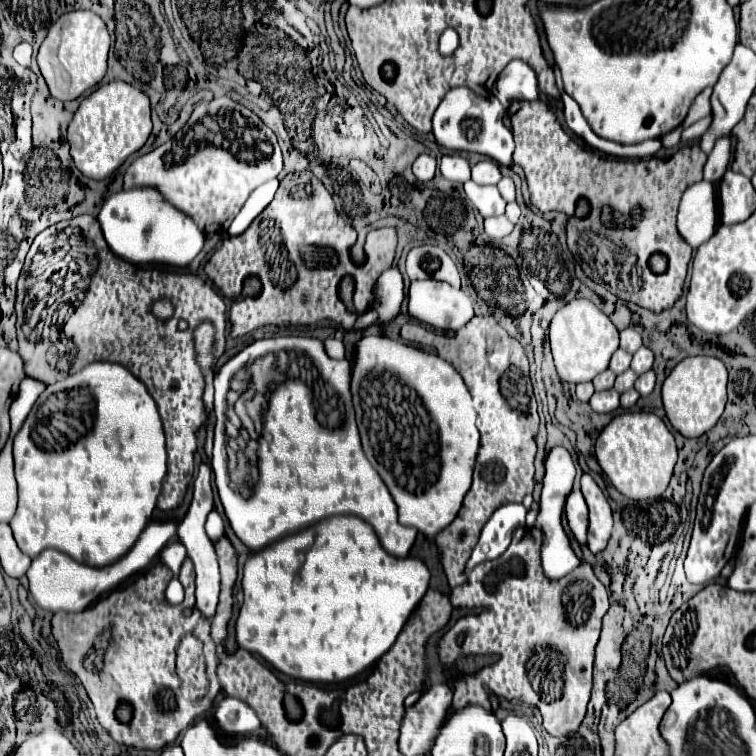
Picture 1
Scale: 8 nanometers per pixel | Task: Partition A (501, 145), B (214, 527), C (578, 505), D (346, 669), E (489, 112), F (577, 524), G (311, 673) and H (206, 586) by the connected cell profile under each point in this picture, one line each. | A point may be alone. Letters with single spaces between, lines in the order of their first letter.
A E
B
C F
D G
H

